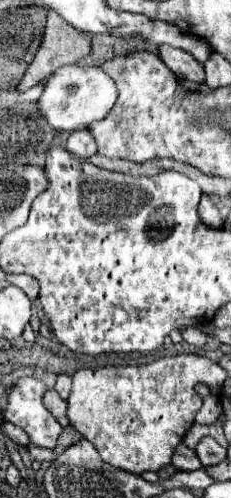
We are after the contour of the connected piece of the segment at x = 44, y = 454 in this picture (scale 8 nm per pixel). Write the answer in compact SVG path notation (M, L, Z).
M33 443L27 445L27 451L29 451L29 455L31 455L35 461L41 461L41 463L55 459L55 455L53 455L51 449L43 449L43 447L37 447L37 445L33 445Z

